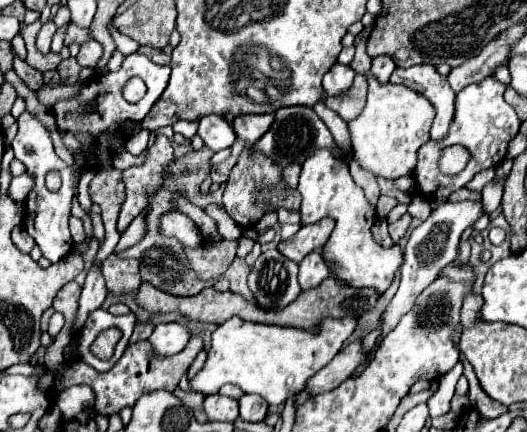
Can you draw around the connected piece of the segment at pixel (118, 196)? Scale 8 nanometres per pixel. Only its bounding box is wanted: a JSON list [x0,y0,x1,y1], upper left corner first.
[89,170,125,262]

